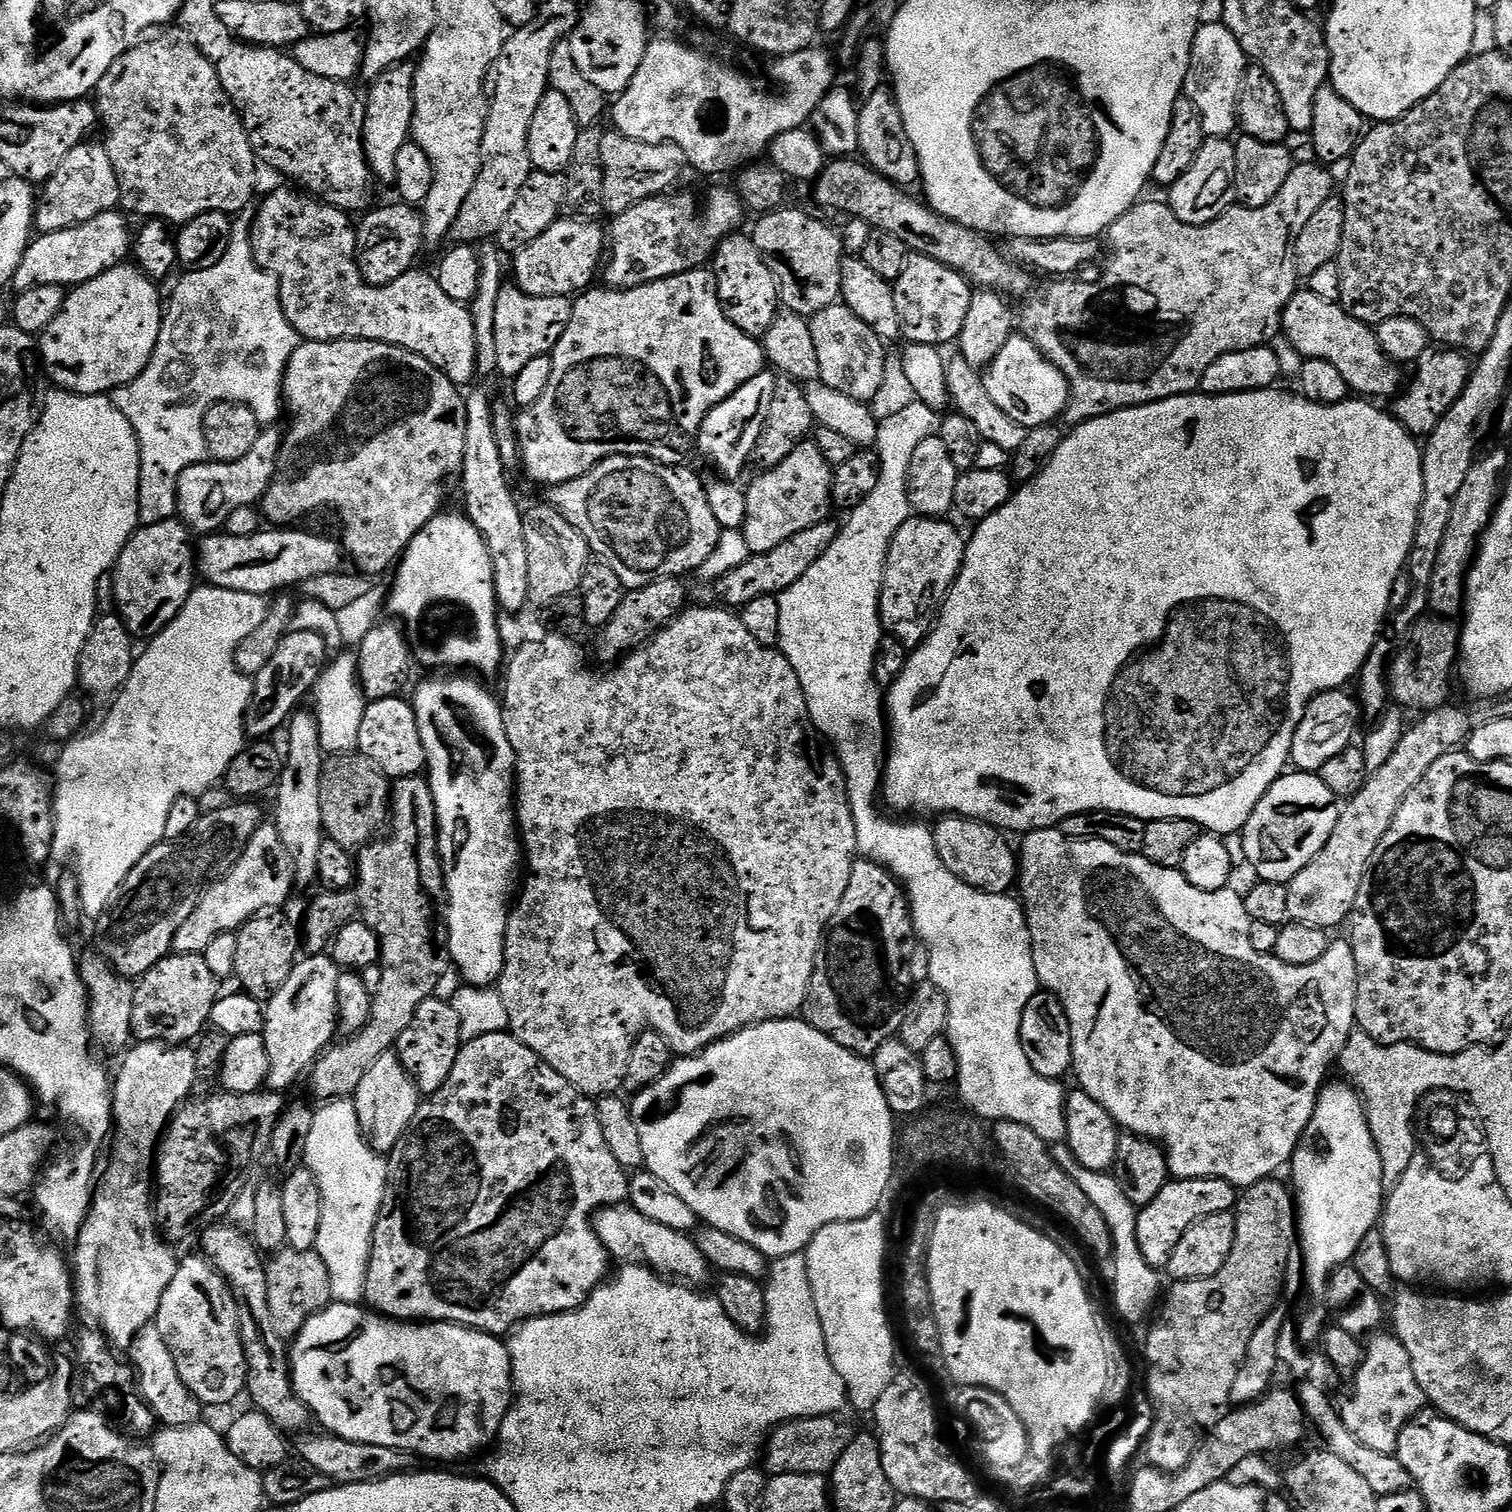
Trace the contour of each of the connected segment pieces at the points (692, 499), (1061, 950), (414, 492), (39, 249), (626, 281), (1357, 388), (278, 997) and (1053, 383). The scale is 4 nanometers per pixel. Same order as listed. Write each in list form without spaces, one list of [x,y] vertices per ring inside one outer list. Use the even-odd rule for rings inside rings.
[[[611,456],[586,474],[547,489],[547,503],[583,534],[589,553],[597,552],[597,557],[611,566],[628,590],[667,576],[680,578],[685,575],[683,572],[695,573],[714,554],[722,531],[707,502],[705,481],[688,468],[671,468],[658,461],[650,456]]]
[[[1059,827],[1034,828],[1021,840],[1024,841],[1021,842],[1020,848],[1018,844],[1018,896],[1022,901],[1024,917],[1028,923],[1028,933],[1032,939],[1034,970],[1036,971],[1037,981],[1059,1000],[1062,1007],[1064,1007],[1064,1013],[1068,1016],[1070,1038],[1072,1039],[1071,1071],[1074,1073],[1074,1076],[1076,1072],[1076,1080],[1080,1083],[1077,1085],[1086,1094],[1090,1094],[1090,1098],[1094,1098],[1094,1102],[1098,1102],[1098,1106],[1106,1109],[1110,1118],[1125,1133],[1131,1133],[1133,1136],[1141,1137],[1145,1141],[1153,1141],[1162,1146],[1163,1152],[1167,1157],[1169,1173],[1177,1180],[1222,1178],[1226,1182],[1236,1185],[1237,1189],[1243,1190],[1251,1186],[1254,1182],[1275,1177],[1279,1173],[1276,1171],[1283,1164],[1285,1167],[1291,1161],[1292,1155],[1296,1153],[1296,1143],[1300,1140],[1300,1133],[1306,1130],[1306,1126],[1316,1109],[1316,1101],[1320,1098],[1320,1089],[1325,1087],[1327,1080],[1324,1079],[1327,1078],[1328,1071],[1334,1068],[1334,1065],[1337,1063],[1338,1053],[1346,1046],[1348,1035],[1356,1028],[1356,995],[1358,994],[1358,986],[1356,985],[1356,963],[1354,962],[1351,943],[1347,939],[1340,940],[1337,944],[1336,941],[1329,943],[1326,954],[1322,954],[1322,958],[1318,958],[1318,962],[1310,962],[1310,966],[1290,966],[1278,959],[1275,954],[1268,953],[1267,956],[1266,953],[1259,952],[1256,949],[1256,944],[1252,941],[1251,934],[1248,933],[1250,921],[1246,914],[1244,897],[1239,891],[1237,893],[1235,892],[1235,887],[1229,886],[1222,890],[1214,890],[1213,892],[1198,890],[1198,886],[1194,886],[1184,877],[1184,873],[1180,868],[1158,866],[1154,862],[1150,862],[1142,854],[1120,852],[1118,846],[1110,846],[1110,842],[1102,842],[1101,840],[1072,840],[1066,834],[1062,834]]]
[[[304,340],[303,342],[297,343],[294,354],[290,358],[290,362],[286,366],[284,371],[284,384],[282,391],[282,400],[286,405],[286,412],[293,416],[292,425],[289,426],[288,432],[283,433],[282,443],[280,446],[280,460],[276,464],[276,473],[274,478],[270,482],[270,486],[266,490],[264,499],[262,501],[262,516],[269,525],[272,526],[292,526],[297,522],[295,520],[300,520],[303,516],[308,516],[311,512],[320,512],[323,508],[333,508],[334,511],[340,515],[340,524],[344,527],[344,540],[342,539],[342,548],[346,553],[347,559],[353,560],[357,564],[359,571],[363,575],[371,578],[378,577],[379,572],[384,572],[393,567],[399,561],[400,557],[404,555],[406,549],[408,549],[408,544],[415,536],[417,536],[420,531],[423,530],[427,524],[430,523],[433,518],[441,515],[442,509],[440,508],[444,504],[444,483],[447,482],[451,476],[454,478],[459,477],[464,468],[464,455],[466,454],[466,428],[467,428],[467,406],[465,404],[465,397],[462,395],[461,389],[457,385],[452,383],[452,379],[446,375],[442,370],[435,368],[430,361],[426,358],[422,358],[418,354],[414,354],[410,350],[406,350],[402,346],[394,346],[393,344],[387,344],[386,342],[378,342],[377,340],[327,340],[326,342],[318,342],[317,340]]]
[[[118,210],[103,212],[76,227],[41,233],[33,239],[23,254],[22,262],[15,271],[12,286],[21,292],[38,285],[60,285],[64,288],[81,284],[101,276],[106,270],[116,268],[125,261],[132,250],[132,232],[126,224],[127,217]]]
[[[731,187],[710,189],[701,208],[688,192],[672,195],[640,201],[611,221],[610,243],[602,268],[607,287],[633,288],[707,265],[719,245],[740,228],[746,215],[740,193]]]
[[[1299,289],[1284,308],[1283,334],[1303,359],[1330,362],[1341,371],[1349,391],[1362,398],[1393,397],[1404,382],[1403,369],[1389,360],[1377,340],[1375,331],[1346,314],[1339,303],[1318,298],[1311,289]]]
[[[305,955],[297,959],[290,978],[267,1001],[261,1032],[269,1060],[266,1086],[269,1091],[285,1093],[300,1075],[333,1043],[337,1029],[338,978],[341,969],[331,955]]]
[[[1023,334],[1010,337],[983,373],[984,385],[998,408],[1026,429],[1059,421],[1070,403],[1068,380]]]

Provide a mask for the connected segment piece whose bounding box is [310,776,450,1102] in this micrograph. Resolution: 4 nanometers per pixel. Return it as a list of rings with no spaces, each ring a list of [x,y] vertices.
[[[401,776],[391,785],[390,788],[390,828],[392,824],[392,833],[389,834],[385,840],[376,840],[373,844],[365,843],[363,847],[359,849],[358,855],[355,857],[354,863],[356,866],[356,882],[354,885],[354,891],[357,894],[359,900],[359,915],[362,917],[365,924],[376,931],[376,936],[380,940],[380,964],[382,965],[382,986],[372,997],[372,1009],[370,1010],[370,1016],[368,1024],[365,1025],[357,1034],[349,1036],[347,1038],[341,1039],[339,1042],[333,1043],[331,1047],[327,1049],[311,1065],[310,1077],[312,1076],[312,1092],[317,1096],[320,1102],[327,1102],[338,1100],[341,1098],[348,1098],[353,1095],[353,1092],[358,1090],[358,1084],[365,1077],[366,1072],[370,1070],[374,1062],[381,1058],[382,1055],[387,1052],[393,1051],[398,1043],[399,1038],[402,1036],[402,1032],[410,1026],[410,1022],[414,1020],[414,1016],[418,1012],[418,1008],[421,1006],[422,1002],[426,1002],[427,999],[435,997],[438,990],[436,987],[440,984],[440,979],[447,974],[448,968],[450,972],[450,957],[448,955],[448,925],[446,923],[446,898],[438,898],[434,896],[430,890],[426,892],[426,896],[422,896],[420,892],[420,882],[418,878],[422,878],[422,858],[420,858],[420,840],[422,840],[422,834],[420,834],[420,826],[418,826],[418,806],[416,806],[416,796],[412,796],[412,790],[416,790],[416,786],[420,786],[418,782],[414,782],[414,776]]]

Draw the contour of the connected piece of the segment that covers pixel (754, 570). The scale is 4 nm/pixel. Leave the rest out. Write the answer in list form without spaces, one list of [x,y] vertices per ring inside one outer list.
[[[829,518],[818,522],[818,526],[810,526],[810,530],[794,534],[794,538],[786,538],[786,542],[782,542],[782,546],[774,546],[774,550],[749,555],[748,560],[742,562],[742,566],[730,570],[730,574],[715,581],[714,588],[717,594],[725,600],[721,601],[739,610],[745,604],[754,602],[754,598],[779,597],[781,592],[794,586],[794,582],[798,582],[798,578],[802,578],[802,574],[806,574],[806,570],[810,570],[810,566],[814,566],[814,562],[818,562],[818,558],[822,558],[826,550],[830,550],[830,542],[834,542],[834,538],[841,530],[841,525],[835,524],[834,520]]]

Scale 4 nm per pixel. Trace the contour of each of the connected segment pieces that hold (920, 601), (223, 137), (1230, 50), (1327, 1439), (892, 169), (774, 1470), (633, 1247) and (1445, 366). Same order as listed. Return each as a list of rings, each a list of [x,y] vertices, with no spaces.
[[[909,518],[894,534],[886,554],[886,566],[880,591],[880,622],[908,647],[914,650],[928,636],[930,621],[939,613],[941,604],[952,590],[952,583],[964,565],[965,537],[944,518]]]
[[[172,26],[164,31],[168,30],[169,32],[164,32],[161,36],[152,34],[141,39],[140,43],[132,47],[129,52],[122,54],[122,58],[118,58],[114,62],[114,66],[110,66],[110,70],[106,70],[102,82],[95,90],[94,104],[99,111],[99,123],[102,128],[104,126],[108,131],[106,147],[110,154],[110,166],[114,166],[114,174],[118,178],[118,186],[120,187],[119,207],[128,214],[133,212],[136,216],[144,216],[142,218],[159,218],[169,225],[183,226],[208,211],[220,211],[227,214],[242,211],[251,202],[252,195],[256,192],[258,157],[252,148],[252,140],[244,128],[244,121],[240,119],[239,112],[236,111],[232,100],[220,84],[216,65],[210,58],[206,58],[206,54],[202,54],[202,50],[197,44],[185,32],[181,32],[179,27]]]
[[[1223,22],[1201,23],[1200,29],[1194,34],[1183,95],[1188,96],[1190,102],[1194,102],[1205,137],[1228,138],[1233,135],[1232,131],[1234,133],[1237,131],[1240,91],[1249,64],[1250,61],[1245,56],[1242,46],[1238,46],[1238,38],[1230,34],[1230,30]]]
[[[1312,1382],[1299,1385],[1301,1386],[1300,1390],[1298,1389],[1299,1402],[1304,1408],[1307,1423],[1311,1427],[1313,1424],[1320,1431],[1320,1436],[1324,1439],[1323,1447],[1338,1454],[1342,1462],[1347,1462],[1369,1484],[1370,1490],[1374,1490],[1378,1498],[1409,1491],[1413,1487],[1412,1475],[1408,1473],[1406,1466],[1402,1466],[1399,1458],[1395,1454],[1378,1454],[1378,1450],[1370,1450],[1370,1446],[1362,1446],[1362,1442],[1358,1442],[1358,1438],[1354,1438],[1354,1434],[1346,1430],[1341,1409],[1332,1405],[1331,1398],[1318,1385],[1310,1383]]]
[[[880,85],[874,95],[865,99],[860,108],[858,134],[861,157],[880,176],[900,186],[919,179],[916,151],[909,143],[895,91],[889,85]]]
[[[805,1416],[802,1420],[787,1420],[773,1428],[762,1448],[763,1467],[772,1476],[791,1472],[814,1476],[831,1469],[850,1441],[850,1433],[838,1421],[836,1416]]]
[[[609,1206],[603,1209],[599,1213],[598,1224],[602,1232],[604,1227],[604,1247],[611,1257],[616,1259],[617,1256],[620,1262],[643,1262],[660,1276],[688,1286],[704,1286],[700,1284],[707,1282],[710,1263],[698,1245],[690,1243],[689,1233],[673,1233],[670,1226],[662,1226],[662,1222],[650,1222],[650,1218],[638,1214],[631,1206]]]
[[[1429,346],[1423,352],[1415,365],[1417,368],[1412,381],[1409,379],[1403,385],[1402,391],[1395,397],[1396,405],[1390,408],[1391,415],[1396,417],[1401,428],[1417,438],[1427,438],[1431,435],[1447,411],[1458,402],[1467,386],[1473,371],[1473,365],[1470,362],[1468,364],[1468,360],[1469,357],[1459,350],[1437,350]]]

